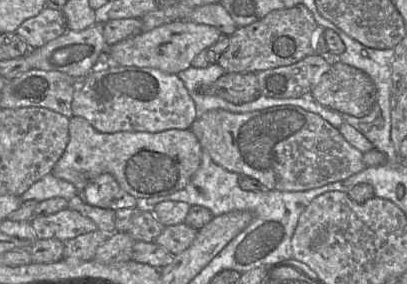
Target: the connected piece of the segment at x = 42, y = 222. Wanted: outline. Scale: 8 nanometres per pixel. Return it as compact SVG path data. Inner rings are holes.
M68 208L52 215L32 217L30 224L38 239L57 239L62 242L97 230L92 220Z

